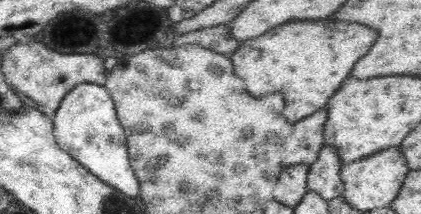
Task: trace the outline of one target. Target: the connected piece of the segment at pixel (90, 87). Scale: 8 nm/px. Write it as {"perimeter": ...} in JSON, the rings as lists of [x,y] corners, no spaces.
{"perimeter":[[[94,83],[77,84],[59,104],[53,116],[53,135],[58,148],[83,164],[106,184],[132,198],[138,198],[140,185],[130,164],[127,138],[108,90]]]}

